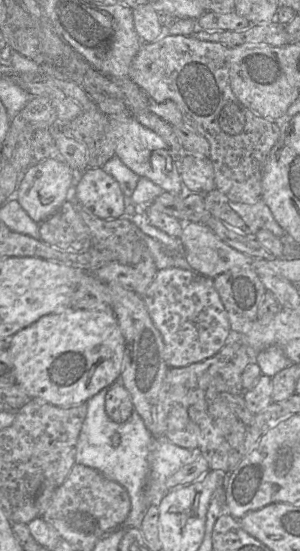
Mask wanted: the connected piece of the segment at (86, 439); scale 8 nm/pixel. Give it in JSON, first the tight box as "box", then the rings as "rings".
{"box":[75,388,201,529],"rings":[[[107,388],[102,389],[86,402],[87,413],[76,445],[75,462],[97,470],[108,480],[117,482],[126,489],[131,510],[121,526],[124,529],[128,525],[141,525],[142,511],[151,506],[145,504],[148,475],[165,483],[168,477],[193,462],[201,452],[177,446],[165,436],[153,437],[134,409],[125,422],[114,422],[105,411],[106,391]]]}

